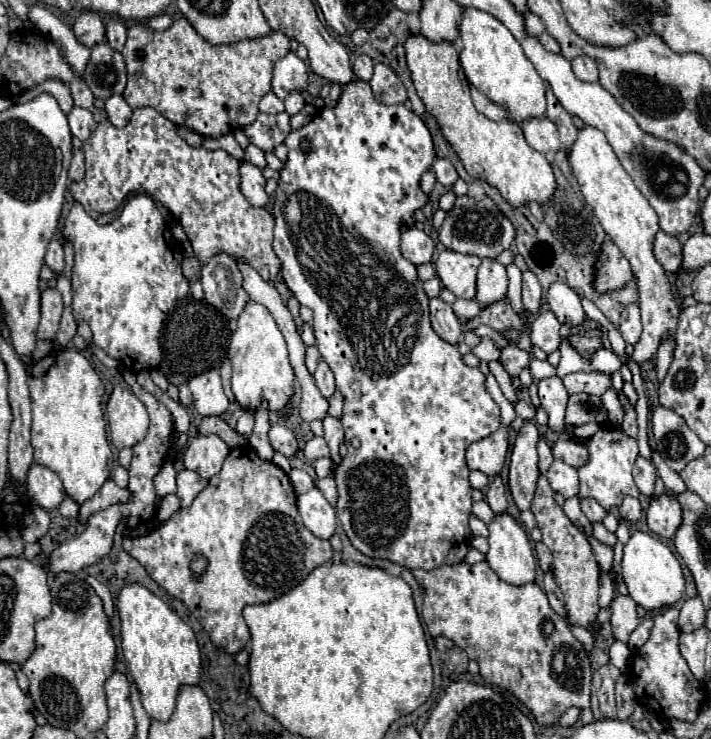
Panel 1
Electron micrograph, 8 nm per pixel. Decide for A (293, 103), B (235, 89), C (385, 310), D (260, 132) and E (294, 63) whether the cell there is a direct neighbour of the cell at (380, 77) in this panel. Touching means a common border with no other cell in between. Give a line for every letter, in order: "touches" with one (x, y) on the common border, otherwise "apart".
A: apart
B: apart
C: touches (381, 101)
D: apart
E: apart

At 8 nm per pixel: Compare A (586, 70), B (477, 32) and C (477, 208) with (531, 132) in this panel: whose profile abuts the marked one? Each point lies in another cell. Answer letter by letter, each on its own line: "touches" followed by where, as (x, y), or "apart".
A: apart
B: touches (532, 119)
C: apart

